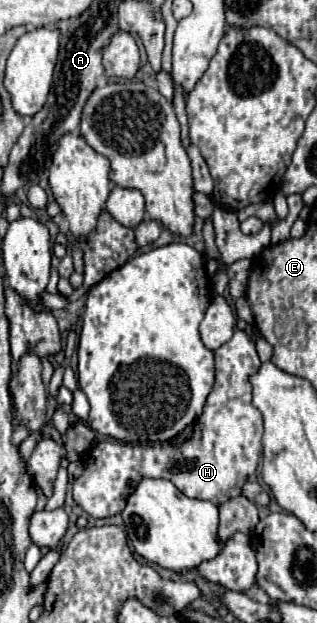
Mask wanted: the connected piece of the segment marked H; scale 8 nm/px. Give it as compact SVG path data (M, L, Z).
M234 330L234 336L216 352L216 382L206 400L204 414L180 446L170 444L124 444L116 440L98 442L84 458L86 470L74 482L74 500L94 518L120 514L130 492L128 480L168 478L190 498L208 500L216 506L242 494L242 486L256 472L262 454L262 418L252 406L250 376L260 368L254 340L246 330Z

